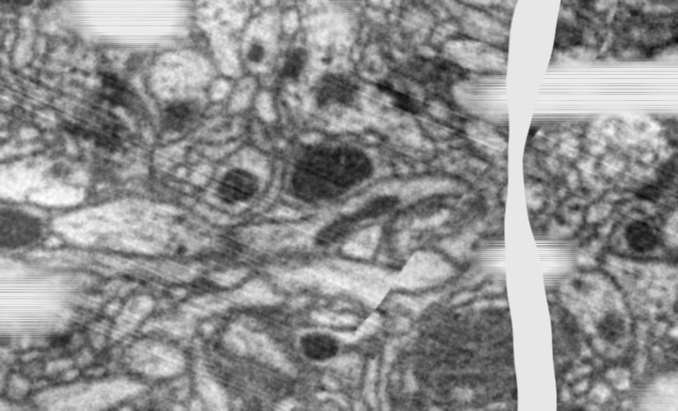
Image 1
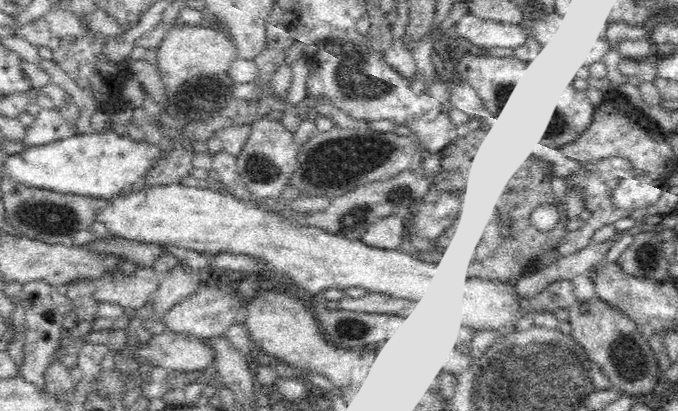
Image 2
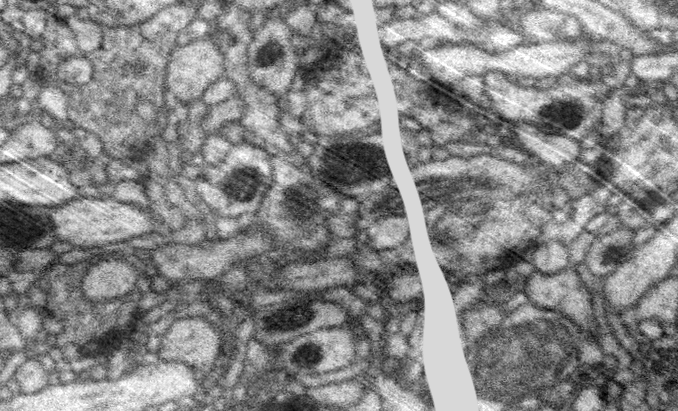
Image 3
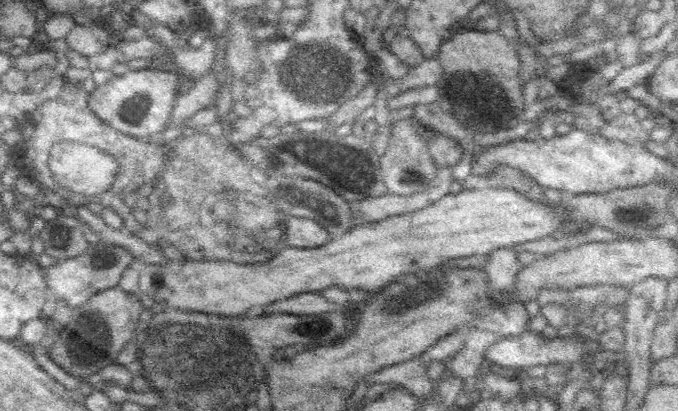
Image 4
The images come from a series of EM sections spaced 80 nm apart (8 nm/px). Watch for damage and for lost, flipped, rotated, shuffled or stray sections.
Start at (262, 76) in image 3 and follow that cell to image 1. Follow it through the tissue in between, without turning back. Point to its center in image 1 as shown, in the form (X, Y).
(261, 43)

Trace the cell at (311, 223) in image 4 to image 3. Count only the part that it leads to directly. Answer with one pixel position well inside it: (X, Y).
(390, 232)

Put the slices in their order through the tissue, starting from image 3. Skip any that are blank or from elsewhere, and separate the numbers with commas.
3, 1, 2, 4

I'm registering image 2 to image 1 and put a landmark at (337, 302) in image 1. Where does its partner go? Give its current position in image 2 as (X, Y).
(364, 290)

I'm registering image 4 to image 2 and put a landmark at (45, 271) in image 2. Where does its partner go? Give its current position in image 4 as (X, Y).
(638, 271)

